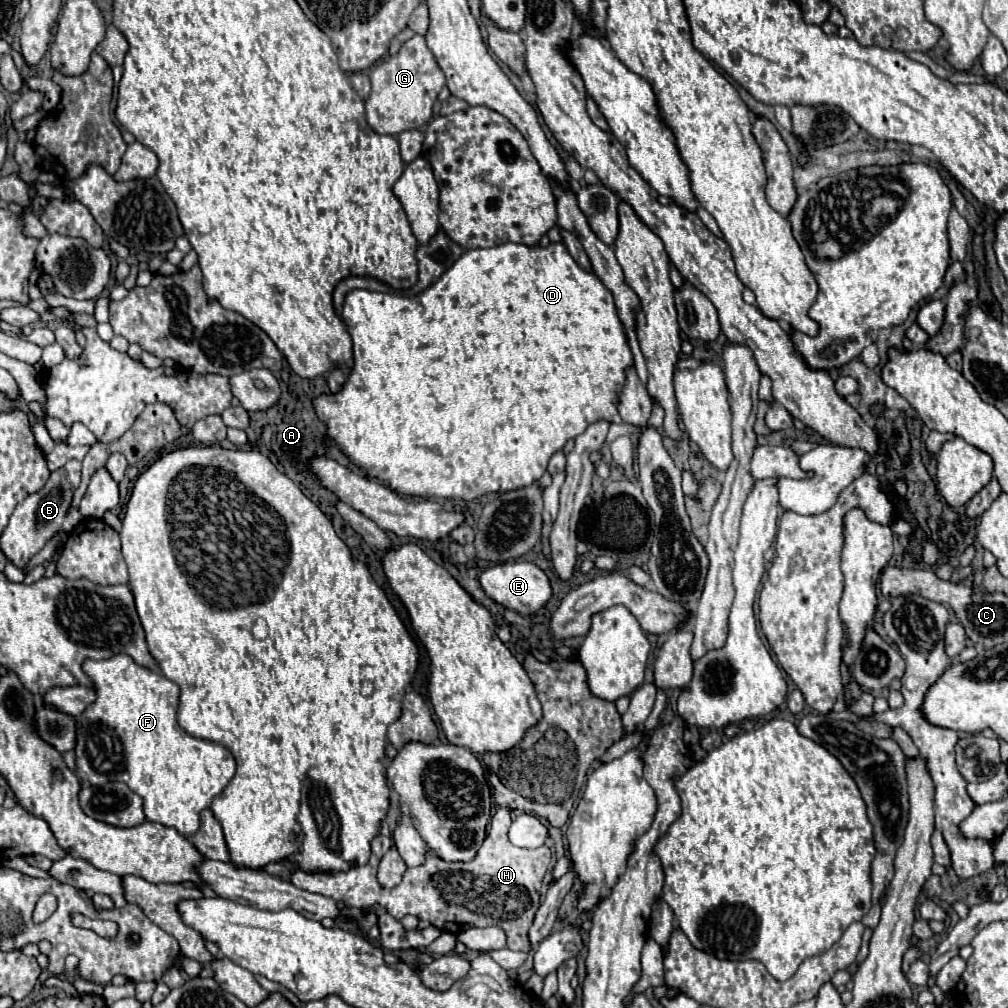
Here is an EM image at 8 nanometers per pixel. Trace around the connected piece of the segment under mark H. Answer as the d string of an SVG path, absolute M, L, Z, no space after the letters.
M500 806L490 820L484 844L472 862L444 862L430 852L426 856L426 864L408 868L404 874L404 882L390 890L382 888L376 877L380 860L392 843L391 838L386 836L376 836L372 840L372 856L366 866L354 866L348 872L306 874L302 870L292 870L288 862L268 864L264 870L284 880L290 880L302 890L342 900L350 908L366 908L378 904L386 908L396 920L412 914L418 920L428 920L438 930L446 930L452 934L472 926L502 926L508 934L510 944L510 940L528 940L528 928L540 906L542 880L550 866L548 846L542 846L538 850L522 850L510 844L510 822L512 810Z

